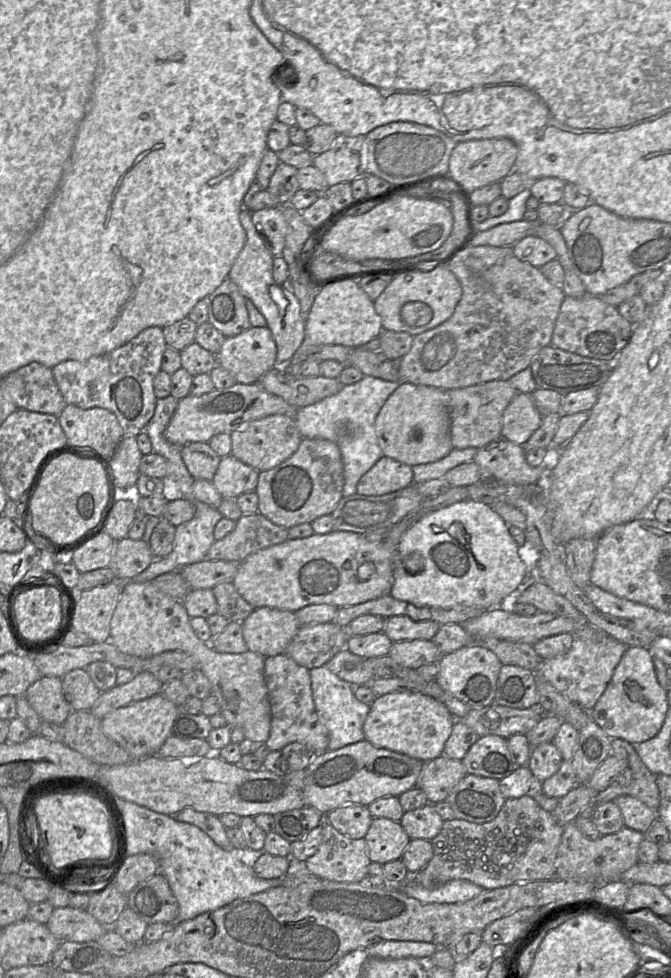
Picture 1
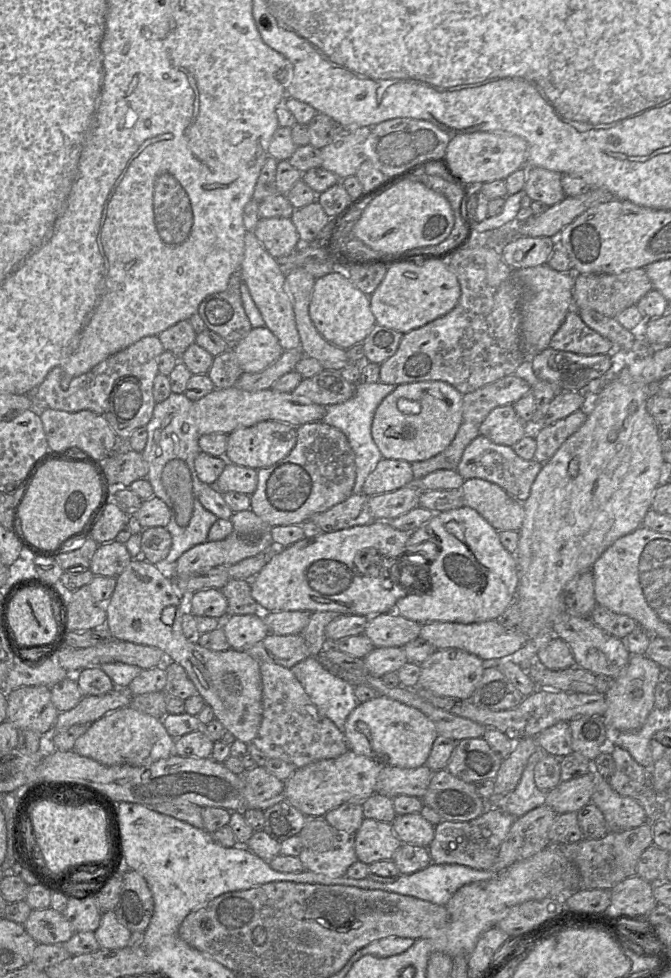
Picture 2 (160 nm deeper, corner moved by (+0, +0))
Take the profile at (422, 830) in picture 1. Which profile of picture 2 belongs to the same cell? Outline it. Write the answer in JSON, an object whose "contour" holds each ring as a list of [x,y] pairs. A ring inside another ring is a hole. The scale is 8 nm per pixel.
{"contour":[[[420,813],[396,815],[391,824],[403,844],[408,843],[428,848],[434,838],[435,826]]]}

